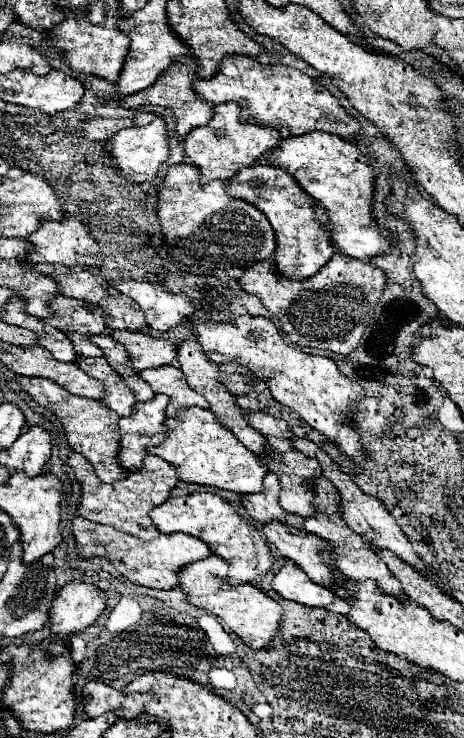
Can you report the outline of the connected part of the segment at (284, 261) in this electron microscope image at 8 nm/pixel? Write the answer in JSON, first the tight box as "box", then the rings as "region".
{"box":[228,166,334,278],"region":[[[276,166],[242,168],[238,176],[234,176],[234,180],[228,180],[228,192],[234,198],[242,198],[258,206],[268,216],[278,240],[278,252],[274,256],[274,262],[282,276],[310,278],[334,256],[332,232],[326,224],[322,224],[316,218],[320,204],[298,186],[294,176],[282,172],[282,168]]]}

